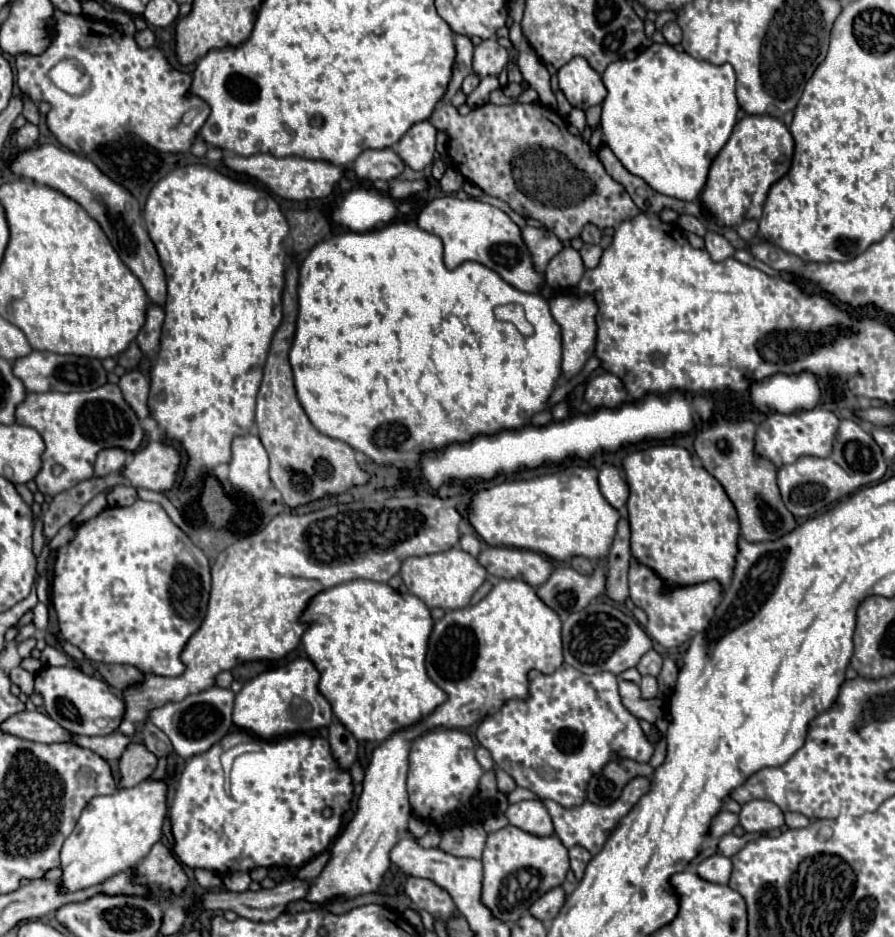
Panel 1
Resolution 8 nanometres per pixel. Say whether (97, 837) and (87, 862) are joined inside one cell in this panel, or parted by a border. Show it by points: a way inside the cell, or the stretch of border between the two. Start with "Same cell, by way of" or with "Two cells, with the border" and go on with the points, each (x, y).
Same cell, by way of (88, 848)

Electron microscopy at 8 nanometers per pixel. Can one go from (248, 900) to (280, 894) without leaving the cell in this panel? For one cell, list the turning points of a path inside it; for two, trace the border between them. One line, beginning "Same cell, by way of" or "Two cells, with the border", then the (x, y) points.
Same cell, by way of (265, 901)

